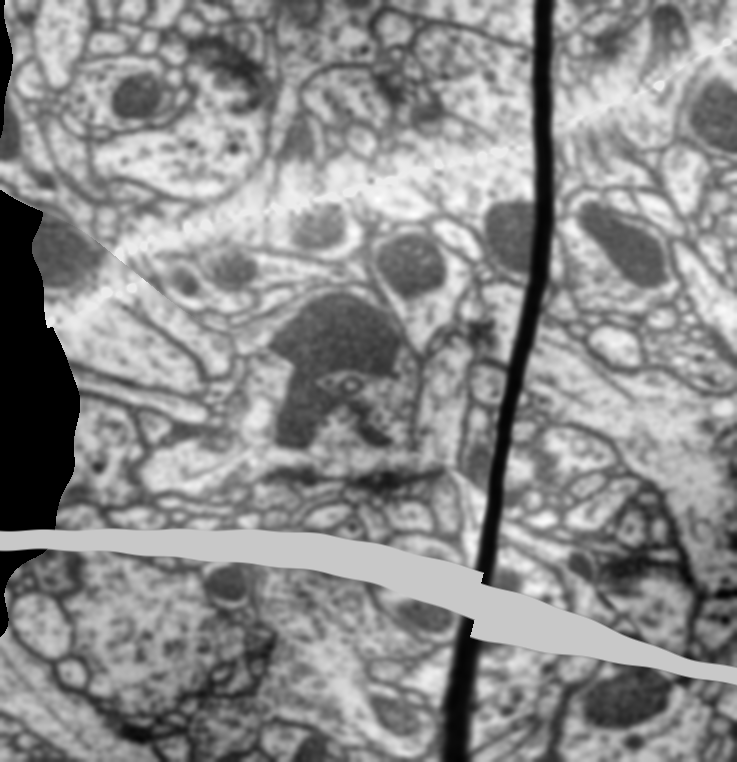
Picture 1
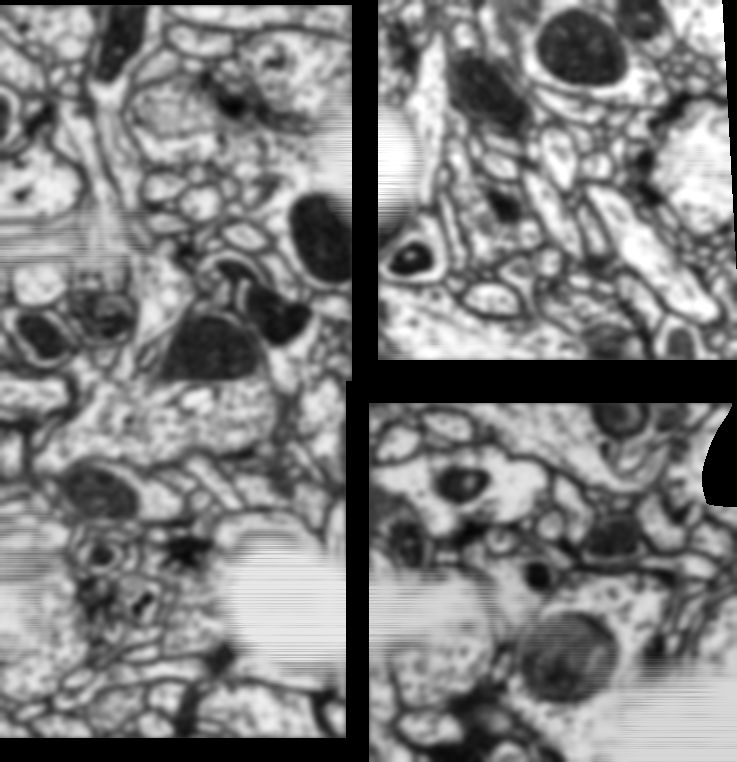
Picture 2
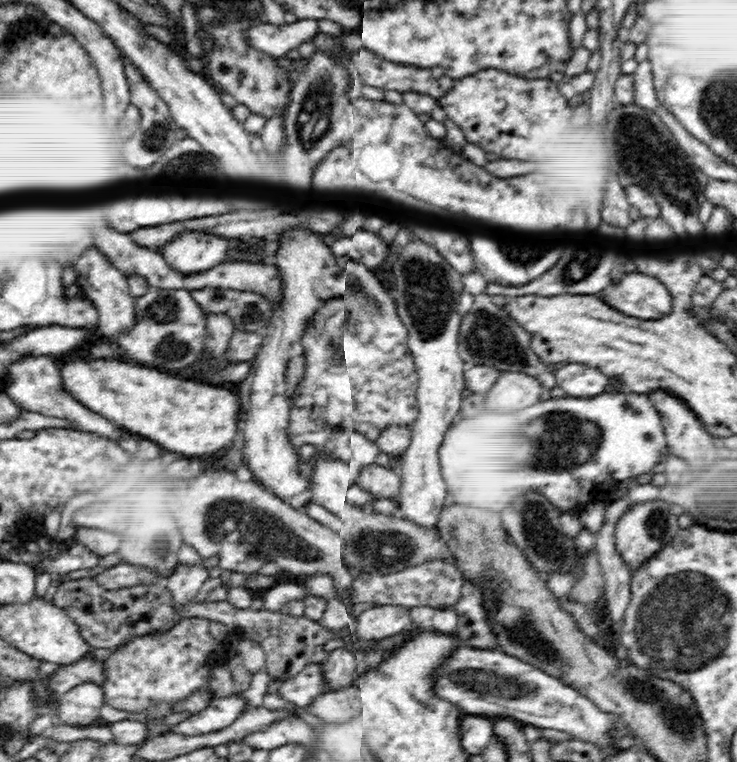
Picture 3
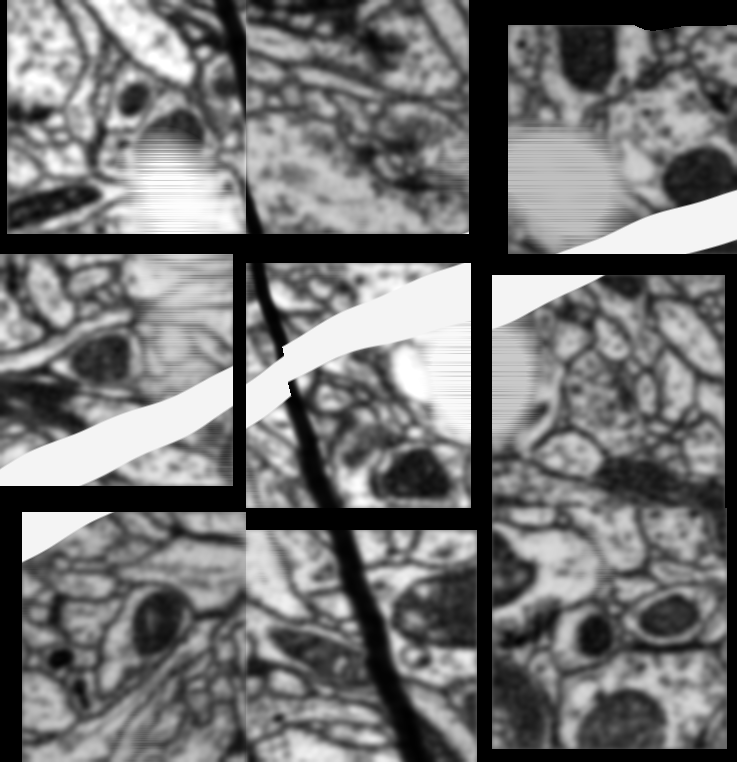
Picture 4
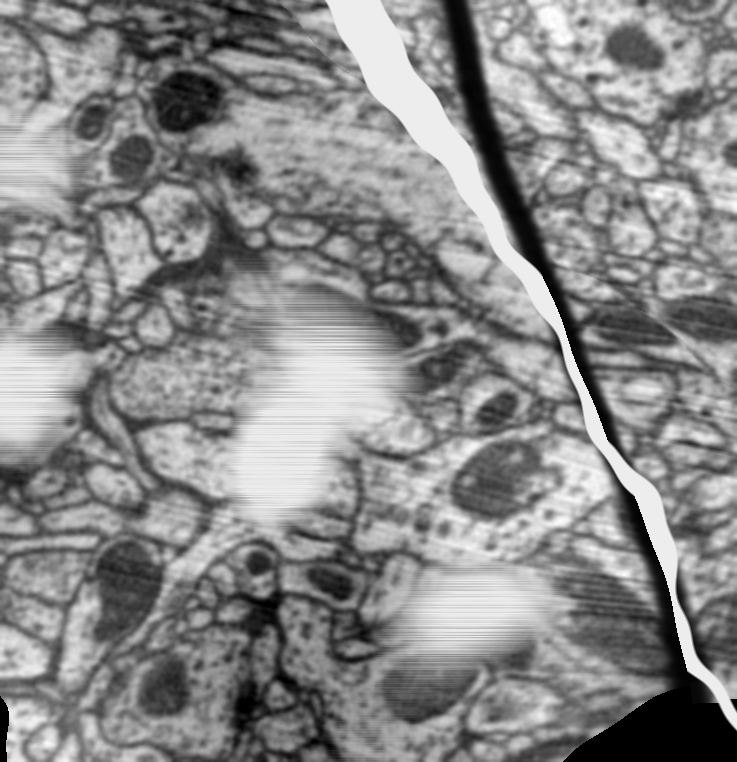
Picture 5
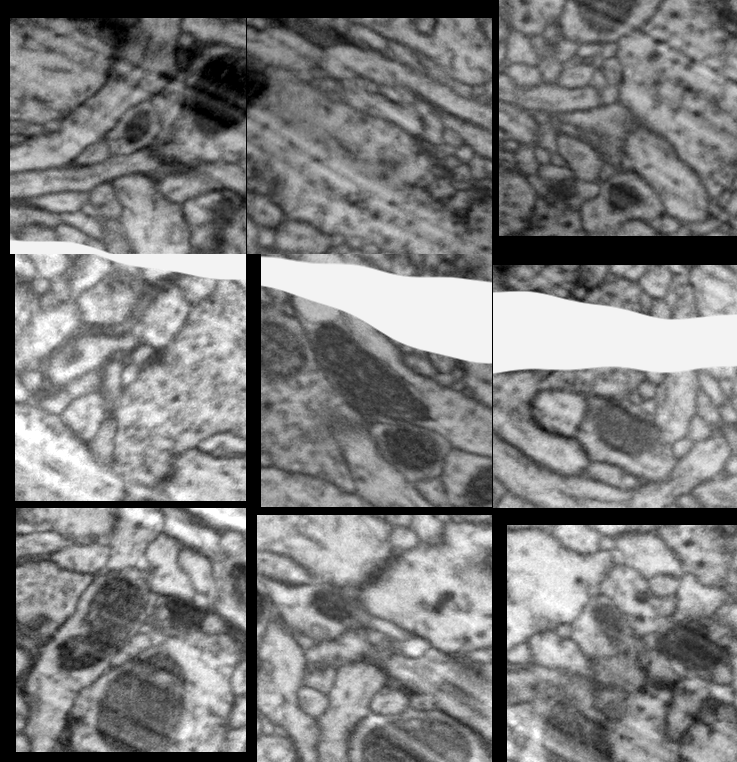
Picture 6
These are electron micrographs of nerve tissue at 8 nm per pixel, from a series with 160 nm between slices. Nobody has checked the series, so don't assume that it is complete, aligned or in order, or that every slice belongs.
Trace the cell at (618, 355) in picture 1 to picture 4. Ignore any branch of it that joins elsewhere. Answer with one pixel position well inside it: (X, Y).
(578, 456)

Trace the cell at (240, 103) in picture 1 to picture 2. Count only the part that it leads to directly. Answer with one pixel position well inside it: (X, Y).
(36, 186)

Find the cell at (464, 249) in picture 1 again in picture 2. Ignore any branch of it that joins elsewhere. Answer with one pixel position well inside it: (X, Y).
(240, 234)

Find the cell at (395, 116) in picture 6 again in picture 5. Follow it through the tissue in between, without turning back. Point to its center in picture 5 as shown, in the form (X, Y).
(237, 61)

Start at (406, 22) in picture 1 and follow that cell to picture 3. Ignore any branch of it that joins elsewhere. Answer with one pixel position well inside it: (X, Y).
(376, 72)

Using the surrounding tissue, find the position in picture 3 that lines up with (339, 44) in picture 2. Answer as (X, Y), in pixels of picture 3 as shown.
(534, 74)

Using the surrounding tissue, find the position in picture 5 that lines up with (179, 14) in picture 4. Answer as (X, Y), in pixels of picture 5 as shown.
(122, 29)

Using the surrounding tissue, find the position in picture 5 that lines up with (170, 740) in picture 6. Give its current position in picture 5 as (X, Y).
(201, 724)

